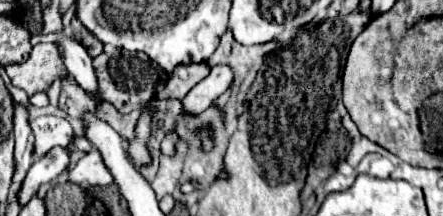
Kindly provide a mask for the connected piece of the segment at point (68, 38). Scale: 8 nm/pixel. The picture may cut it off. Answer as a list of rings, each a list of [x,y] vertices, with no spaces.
[[[65,28],[57,30],[57,32],[47,32],[47,34],[33,34],[31,36],[31,44],[41,44],[41,42],[53,42],[59,46],[59,52],[63,56],[63,62],[69,70],[69,74],[75,76],[77,84],[89,94],[89,98],[93,98],[93,102],[97,106],[101,106],[101,102],[97,100],[97,78],[95,78],[95,70],[91,64],[91,56],[87,54],[85,46],[73,36],[69,34]]]

